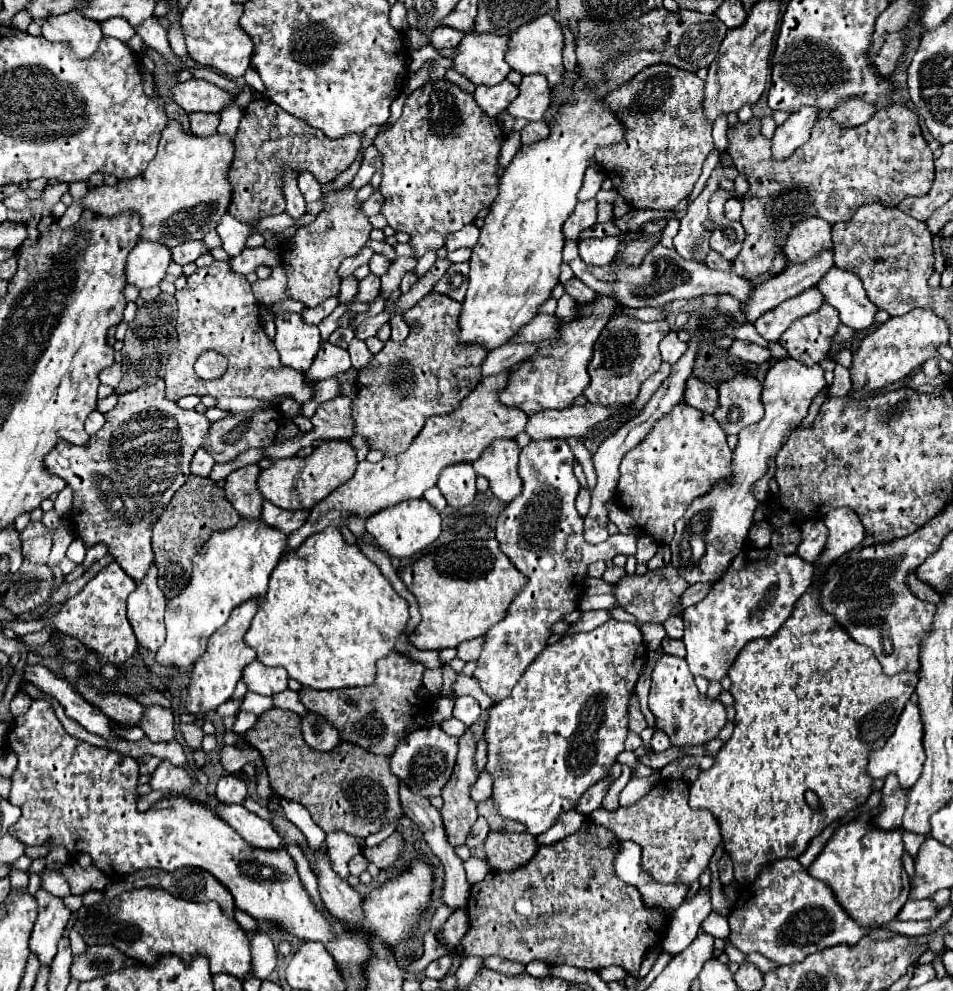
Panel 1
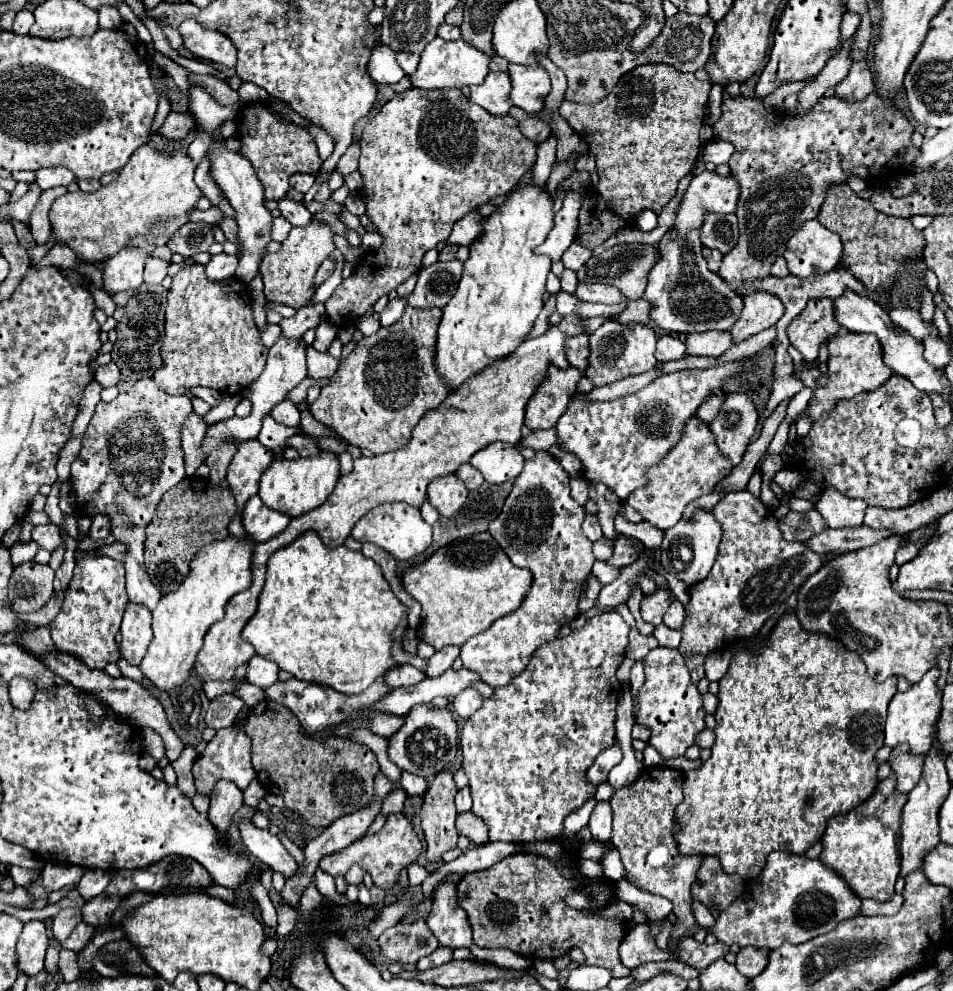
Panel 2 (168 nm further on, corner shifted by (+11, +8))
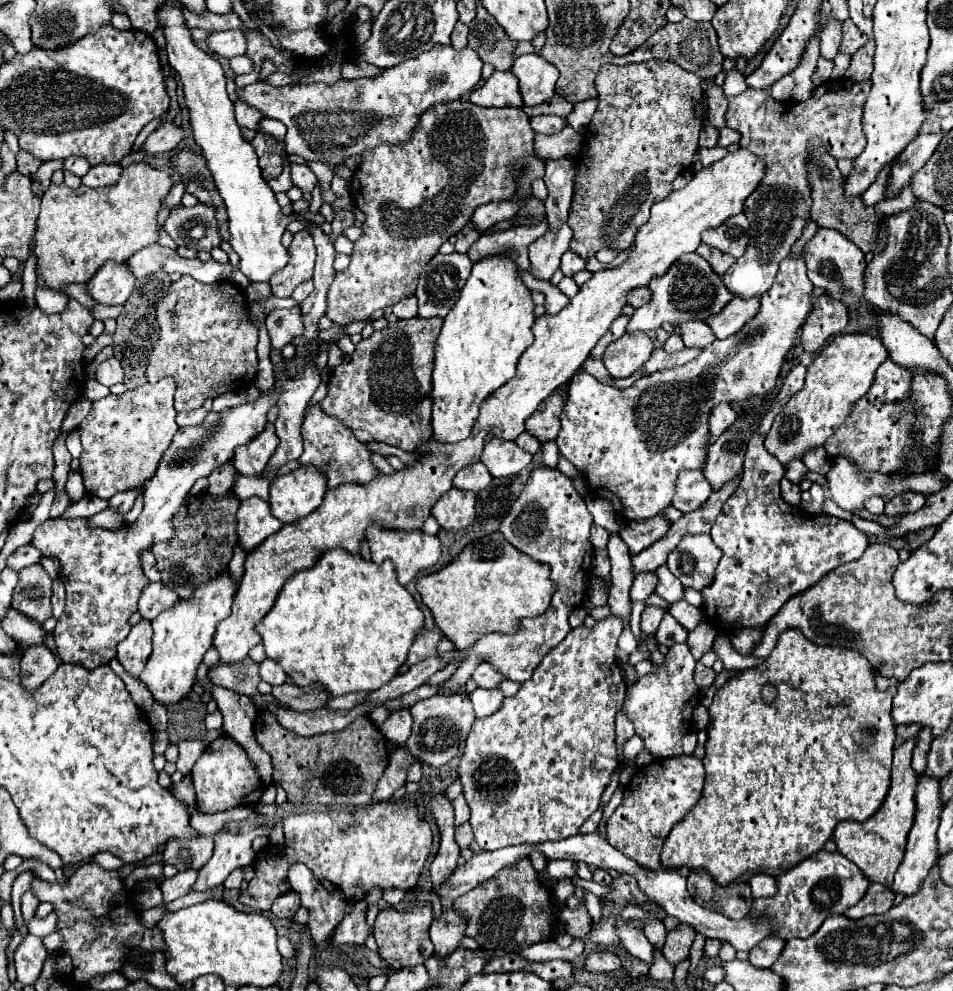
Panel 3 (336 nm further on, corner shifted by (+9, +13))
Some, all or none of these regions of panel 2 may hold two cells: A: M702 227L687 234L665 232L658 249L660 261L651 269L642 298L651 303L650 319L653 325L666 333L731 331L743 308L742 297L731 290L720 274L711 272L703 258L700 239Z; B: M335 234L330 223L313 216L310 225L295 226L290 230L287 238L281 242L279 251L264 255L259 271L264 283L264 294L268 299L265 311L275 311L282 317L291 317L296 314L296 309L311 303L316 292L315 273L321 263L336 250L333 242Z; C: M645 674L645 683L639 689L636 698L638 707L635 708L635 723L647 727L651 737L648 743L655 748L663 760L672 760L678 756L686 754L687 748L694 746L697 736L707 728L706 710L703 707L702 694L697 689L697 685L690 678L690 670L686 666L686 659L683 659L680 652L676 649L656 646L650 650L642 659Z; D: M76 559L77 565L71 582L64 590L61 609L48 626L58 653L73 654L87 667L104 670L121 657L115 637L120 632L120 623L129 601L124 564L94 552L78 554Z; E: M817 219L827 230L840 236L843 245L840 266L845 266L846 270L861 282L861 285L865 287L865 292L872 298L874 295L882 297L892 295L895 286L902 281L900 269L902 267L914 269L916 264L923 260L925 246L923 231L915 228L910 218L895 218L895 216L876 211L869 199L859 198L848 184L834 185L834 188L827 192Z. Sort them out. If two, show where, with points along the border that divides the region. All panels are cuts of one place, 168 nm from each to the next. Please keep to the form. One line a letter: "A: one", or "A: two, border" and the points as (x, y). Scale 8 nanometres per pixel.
A: one
B: two, border (268, 301), (280, 301), (295, 309)
C: one
D: one
E: one

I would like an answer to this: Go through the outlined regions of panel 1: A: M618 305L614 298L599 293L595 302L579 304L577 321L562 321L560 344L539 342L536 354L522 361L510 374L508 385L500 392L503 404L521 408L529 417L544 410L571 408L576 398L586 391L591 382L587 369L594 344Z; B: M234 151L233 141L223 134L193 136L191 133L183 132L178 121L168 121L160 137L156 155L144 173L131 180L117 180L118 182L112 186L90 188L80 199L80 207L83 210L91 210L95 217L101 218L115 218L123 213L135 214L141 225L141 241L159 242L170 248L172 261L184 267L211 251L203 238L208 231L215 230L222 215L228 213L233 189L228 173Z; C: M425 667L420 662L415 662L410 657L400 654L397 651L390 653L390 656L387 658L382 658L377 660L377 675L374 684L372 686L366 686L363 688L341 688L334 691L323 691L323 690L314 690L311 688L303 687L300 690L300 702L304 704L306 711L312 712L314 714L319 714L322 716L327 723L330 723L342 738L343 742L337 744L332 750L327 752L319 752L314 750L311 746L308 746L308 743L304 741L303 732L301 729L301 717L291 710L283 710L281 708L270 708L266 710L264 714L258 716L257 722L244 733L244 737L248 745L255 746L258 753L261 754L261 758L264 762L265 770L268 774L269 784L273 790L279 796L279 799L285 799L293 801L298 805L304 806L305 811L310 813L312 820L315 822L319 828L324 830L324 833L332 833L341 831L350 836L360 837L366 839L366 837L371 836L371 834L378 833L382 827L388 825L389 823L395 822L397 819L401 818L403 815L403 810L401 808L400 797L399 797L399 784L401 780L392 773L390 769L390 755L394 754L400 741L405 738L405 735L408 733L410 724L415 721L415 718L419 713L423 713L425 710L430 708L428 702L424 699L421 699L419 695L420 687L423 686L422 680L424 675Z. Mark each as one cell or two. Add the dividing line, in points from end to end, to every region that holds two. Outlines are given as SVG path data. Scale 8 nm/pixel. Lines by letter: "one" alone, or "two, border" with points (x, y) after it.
A: one
B: two, border (202, 239), (184, 241), (170, 248)
C: two, border (343, 741), (357, 743), (371, 753), (388, 756)

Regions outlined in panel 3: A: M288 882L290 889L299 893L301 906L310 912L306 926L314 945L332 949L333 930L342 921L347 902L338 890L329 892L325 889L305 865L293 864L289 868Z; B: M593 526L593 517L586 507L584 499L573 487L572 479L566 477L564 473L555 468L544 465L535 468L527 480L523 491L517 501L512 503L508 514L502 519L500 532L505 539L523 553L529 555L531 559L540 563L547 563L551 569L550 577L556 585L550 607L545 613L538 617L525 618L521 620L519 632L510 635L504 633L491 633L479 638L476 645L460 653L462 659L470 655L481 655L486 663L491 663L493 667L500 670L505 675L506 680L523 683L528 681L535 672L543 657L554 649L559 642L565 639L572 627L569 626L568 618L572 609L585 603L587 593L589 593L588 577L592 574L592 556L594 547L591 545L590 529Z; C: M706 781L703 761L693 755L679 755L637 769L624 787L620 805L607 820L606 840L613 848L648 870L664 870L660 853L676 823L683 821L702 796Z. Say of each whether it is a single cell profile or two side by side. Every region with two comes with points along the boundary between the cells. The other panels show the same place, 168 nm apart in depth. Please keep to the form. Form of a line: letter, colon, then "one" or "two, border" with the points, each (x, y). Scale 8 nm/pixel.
A: one
B: one
C: one

